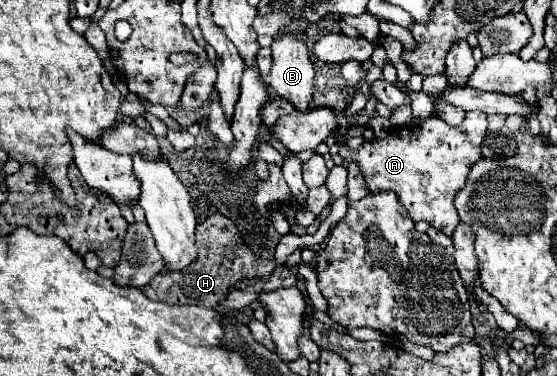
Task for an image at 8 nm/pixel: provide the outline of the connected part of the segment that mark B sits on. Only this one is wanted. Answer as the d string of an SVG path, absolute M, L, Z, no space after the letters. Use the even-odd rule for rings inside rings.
M278 33L272 43L272 71L268 75L268 85L270 89L292 103L298 111L308 111L312 103L312 87L314 87L314 65L308 53L308 47L296 39L292 33Z

